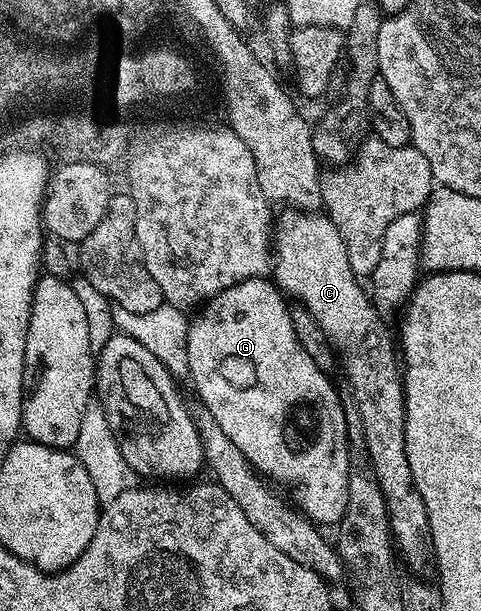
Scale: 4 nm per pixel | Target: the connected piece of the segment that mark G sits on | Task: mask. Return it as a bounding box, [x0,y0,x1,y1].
[188,277,348,527]

